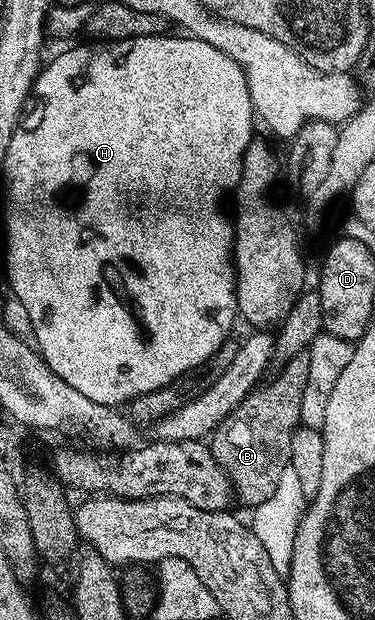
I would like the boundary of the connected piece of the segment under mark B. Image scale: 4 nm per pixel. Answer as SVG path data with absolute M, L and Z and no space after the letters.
M305 356L293 357L280 369L269 383L266 381L250 391L211 438L214 460L231 480L234 495L240 501L242 498L249 508L259 506L275 495L279 478L289 466L293 433L299 428L303 388L307 388L308 360Z

